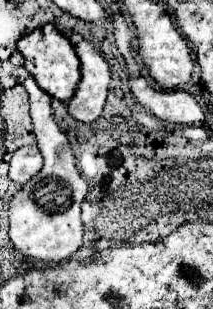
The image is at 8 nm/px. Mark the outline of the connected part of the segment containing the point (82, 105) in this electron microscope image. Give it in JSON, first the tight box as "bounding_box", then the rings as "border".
{"bounding_box":[67,34,111,122],"border":[[[67,34],[67,38],[81,60],[81,82],[67,108],[75,120],[95,122],[101,116],[107,100],[107,88],[111,82],[109,64],[101,52],[81,34]]]}

